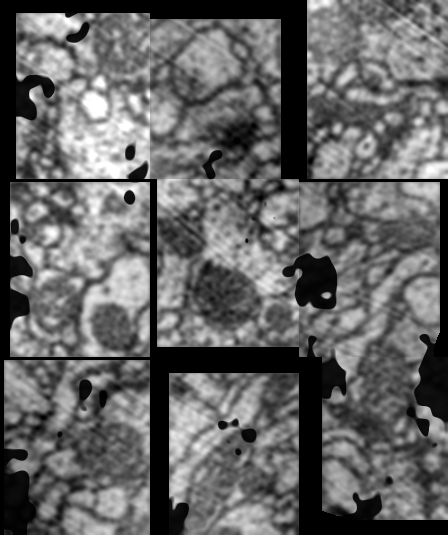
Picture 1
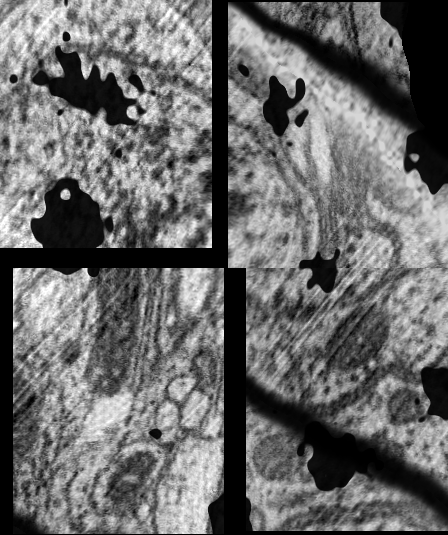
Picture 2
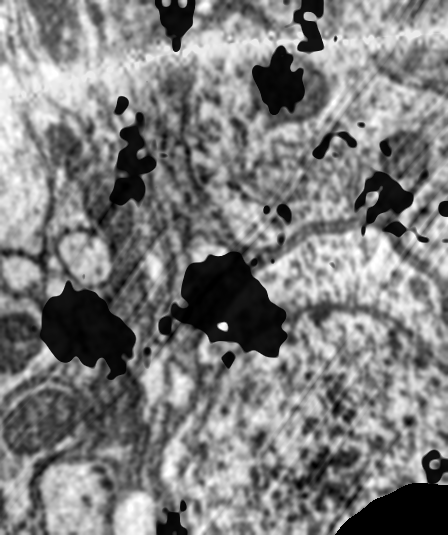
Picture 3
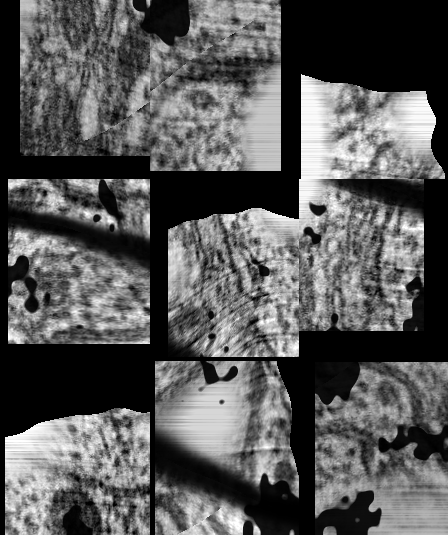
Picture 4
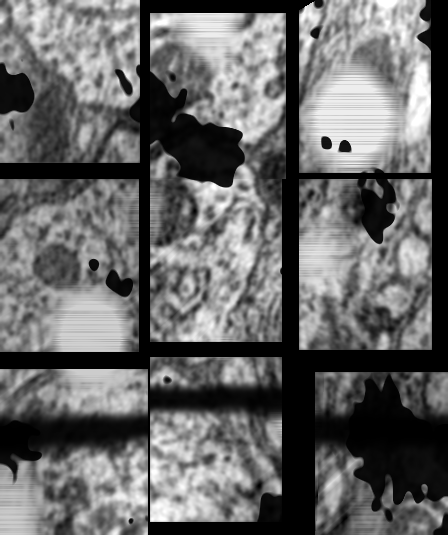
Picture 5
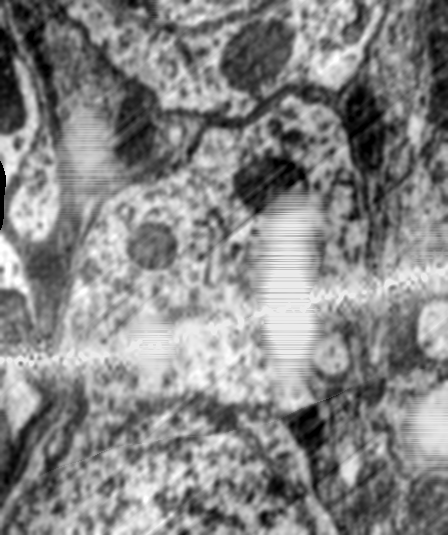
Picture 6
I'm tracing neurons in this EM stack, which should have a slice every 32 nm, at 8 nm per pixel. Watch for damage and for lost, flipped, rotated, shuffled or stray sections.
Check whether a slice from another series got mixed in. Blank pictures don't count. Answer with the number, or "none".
1

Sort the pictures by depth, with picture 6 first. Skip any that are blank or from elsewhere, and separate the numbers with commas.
6, 5, 4, 3, 2

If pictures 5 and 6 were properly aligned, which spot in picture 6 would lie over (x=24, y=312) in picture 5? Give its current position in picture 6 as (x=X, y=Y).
(x=119, y=299)

